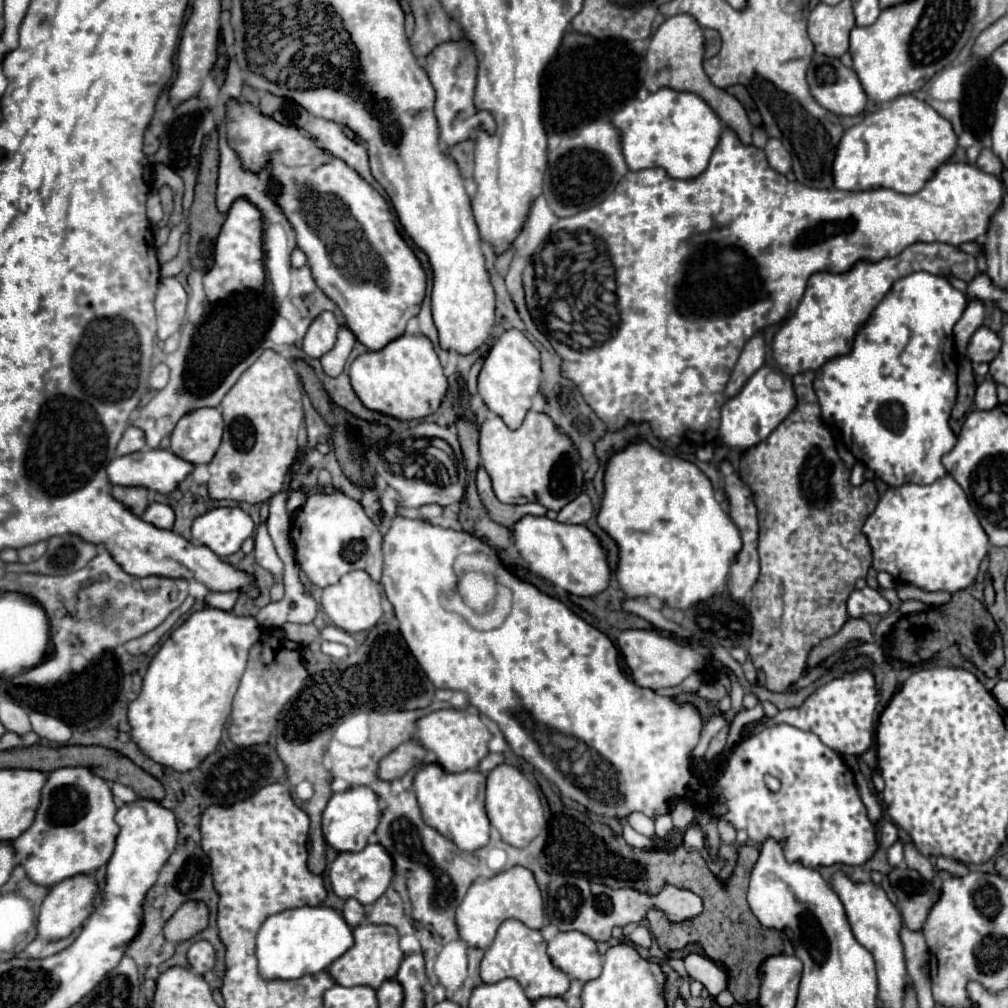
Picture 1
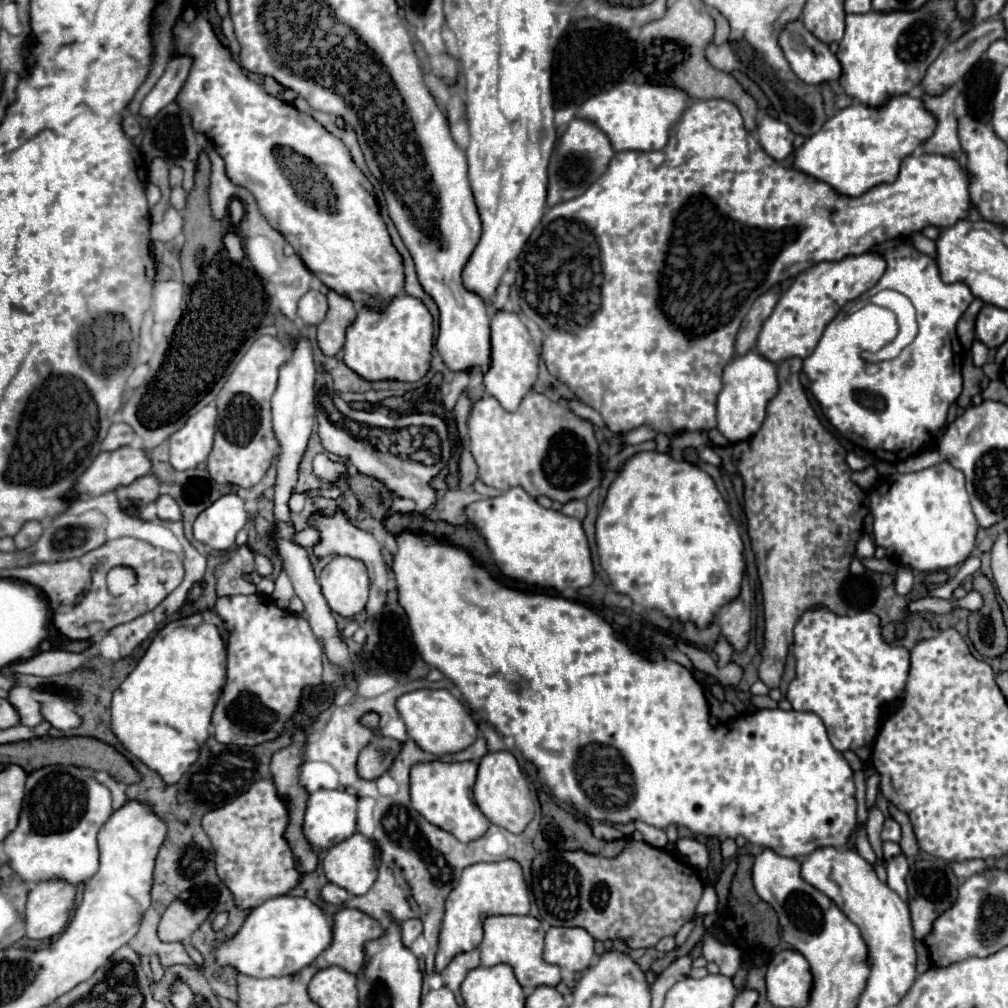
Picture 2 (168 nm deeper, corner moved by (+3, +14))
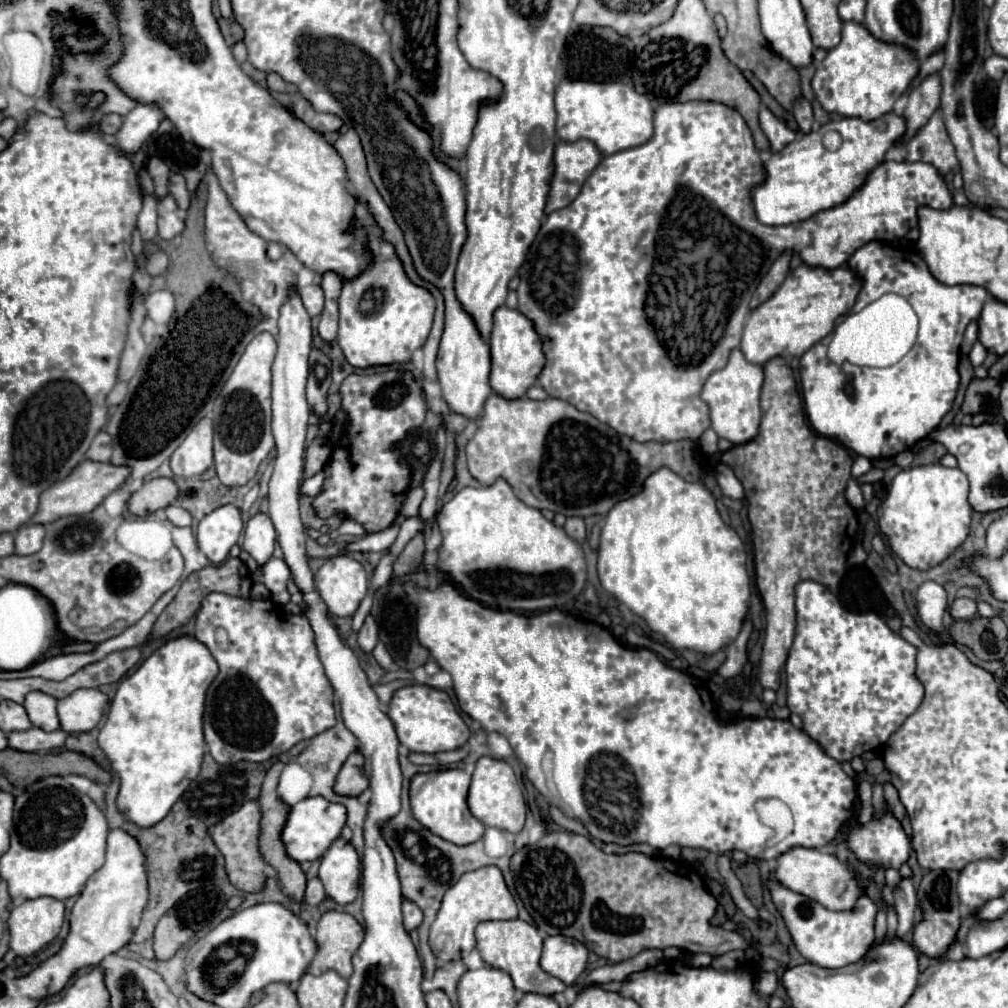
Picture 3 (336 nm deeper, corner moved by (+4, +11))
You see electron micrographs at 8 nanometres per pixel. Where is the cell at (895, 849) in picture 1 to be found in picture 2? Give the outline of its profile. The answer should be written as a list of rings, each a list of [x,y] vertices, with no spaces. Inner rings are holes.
[[[900,854],[896,858],[888,860],[888,886],[902,898],[908,900],[908,888],[906,888],[906,874],[908,874],[908,862],[906,856]]]

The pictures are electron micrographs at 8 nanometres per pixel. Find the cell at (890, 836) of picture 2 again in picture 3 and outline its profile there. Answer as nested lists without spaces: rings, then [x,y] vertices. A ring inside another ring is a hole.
[[[885,813],[881,821],[871,821],[859,833],[855,827],[849,835],[849,847],[855,855],[859,853],[859,859],[863,861],[875,861],[899,869],[909,857],[911,841],[901,823],[891,813]]]

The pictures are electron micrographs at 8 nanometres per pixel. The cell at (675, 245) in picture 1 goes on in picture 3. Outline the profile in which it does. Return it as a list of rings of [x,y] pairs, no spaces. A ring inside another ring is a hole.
[[[691,101],[691,103],[665,103],[655,109],[655,135],[639,147],[625,149],[621,153],[613,153],[605,157],[599,167],[593,171],[593,175],[585,181],[581,193],[577,199],[559,209],[553,211],[545,223],[541,225],[525,263],[521,265],[519,277],[521,283],[517,287],[519,295],[519,311],[531,319],[535,331],[539,333],[543,341],[543,353],[545,353],[545,367],[539,373],[539,383],[543,389],[557,399],[563,399],[577,407],[579,411],[587,411],[595,415],[601,423],[607,423],[611,429],[619,431],[621,435],[627,435],[635,441],[659,441],[659,443],[669,443],[669,441],[681,441],[681,439],[699,439],[705,429],[709,429],[709,407],[707,403],[699,397],[701,387],[705,379],[727,365],[729,353],[739,347],[739,339],[743,333],[743,323],[749,313],[749,301],[755,293],[755,285],[761,283],[763,275],[771,269],[771,263],[787,251],[797,253],[803,263],[807,265],[817,265],[825,269],[835,269],[841,267],[849,261],[849,257],[863,247],[869,241],[891,241],[905,237],[911,229],[917,227],[915,223],[915,207],[919,203],[927,203],[927,207],[951,207],[953,203],[953,189],[949,183],[931,167],[931,163],[897,163],[897,161],[885,161],[881,163],[865,181],[865,185],[853,193],[853,197],[833,209],[821,211],[821,219],[805,219],[803,223],[793,223],[787,227],[763,227],[755,219],[755,209],[751,207],[751,187],[763,179],[763,159],[757,147],[753,145],[751,131],[743,117],[715,101]]]

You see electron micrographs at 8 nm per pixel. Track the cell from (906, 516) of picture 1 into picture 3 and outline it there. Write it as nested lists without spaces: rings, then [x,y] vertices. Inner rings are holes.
[[[937,463],[903,469],[893,479],[887,497],[877,509],[879,531],[909,567],[927,571],[945,561],[967,539],[971,527],[967,491],[969,481],[961,469],[949,469]]]

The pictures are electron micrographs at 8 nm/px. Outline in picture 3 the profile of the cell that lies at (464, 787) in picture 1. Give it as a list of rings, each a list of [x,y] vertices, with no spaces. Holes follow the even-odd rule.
[[[441,769],[431,771],[423,775],[415,775],[411,779],[411,811],[423,827],[427,827],[431,833],[455,843],[455,845],[469,845],[483,837],[485,825],[475,819],[467,807],[467,791],[469,791],[471,775],[463,769]]]

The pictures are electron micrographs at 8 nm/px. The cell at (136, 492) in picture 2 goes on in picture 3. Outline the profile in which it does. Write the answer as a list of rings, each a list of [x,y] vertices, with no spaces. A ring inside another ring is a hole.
[[[167,477],[151,479],[151,481],[143,483],[143,487],[137,489],[129,497],[127,507],[133,515],[147,517],[149,513],[153,513],[157,509],[163,509],[163,507],[171,505],[175,501],[177,493],[179,493],[179,487],[173,479],[167,479]]]

